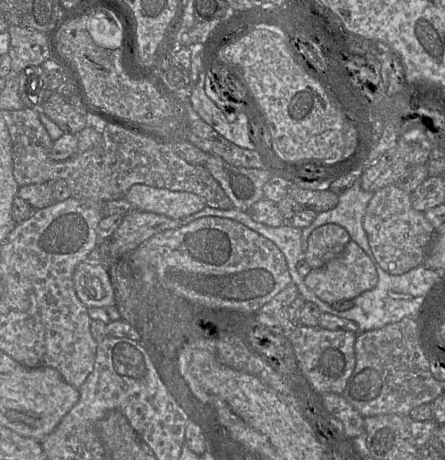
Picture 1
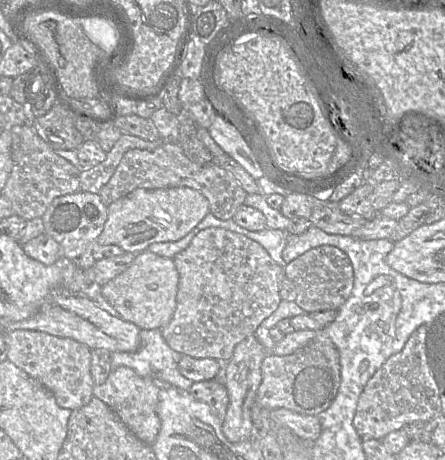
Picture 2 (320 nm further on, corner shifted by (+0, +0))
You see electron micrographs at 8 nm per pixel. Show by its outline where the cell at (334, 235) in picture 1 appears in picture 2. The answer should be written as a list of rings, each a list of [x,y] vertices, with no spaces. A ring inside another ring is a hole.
[[[323,245],[312,248],[284,267],[284,275],[295,285],[295,302],[306,313],[338,310],[349,298],[354,286],[354,269],[349,256],[341,249]]]

